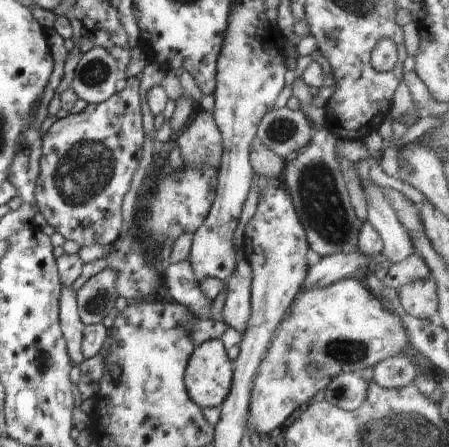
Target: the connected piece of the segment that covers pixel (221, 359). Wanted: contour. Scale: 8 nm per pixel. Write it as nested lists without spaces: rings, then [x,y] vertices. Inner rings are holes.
[[[220,339],[196,347],[185,371],[186,391],[200,408],[221,407],[230,394],[234,362],[226,355]]]

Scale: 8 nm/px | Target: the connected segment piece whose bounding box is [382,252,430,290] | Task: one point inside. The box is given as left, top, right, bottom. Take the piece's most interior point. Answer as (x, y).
(412, 269)

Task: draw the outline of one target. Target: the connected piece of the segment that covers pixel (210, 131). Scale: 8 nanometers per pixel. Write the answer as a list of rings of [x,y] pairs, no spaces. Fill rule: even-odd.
[[[198,112],[172,142],[180,147],[184,166],[212,166],[218,170],[224,146],[212,112]]]

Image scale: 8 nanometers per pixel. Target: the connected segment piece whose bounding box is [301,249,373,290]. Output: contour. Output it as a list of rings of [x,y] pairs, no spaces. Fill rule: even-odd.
[[[359,249],[352,250],[350,254],[332,254],[322,257],[318,264],[308,268],[301,290],[308,290],[314,286],[330,286],[342,278],[354,279],[358,271],[366,266],[373,266],[373,259],[362,254]]]

